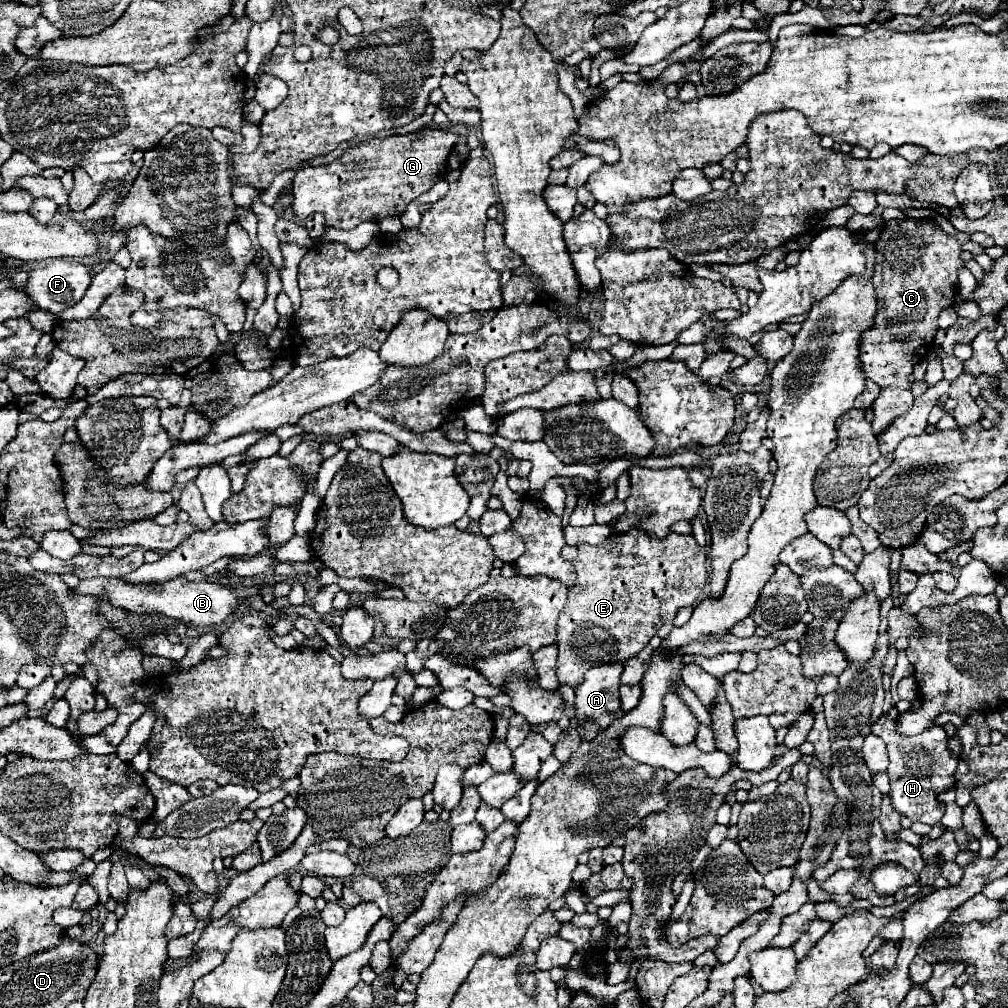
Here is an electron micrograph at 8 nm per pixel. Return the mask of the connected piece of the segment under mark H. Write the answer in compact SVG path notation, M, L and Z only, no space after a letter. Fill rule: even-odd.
M886 714L878 718L872 726L872 734L882 738L888 748L890 766L886 770L890 778L890 802L892 806L908 816L912 822L924 822L928 826L940 824L944 814L944 802L938 800L938 794L956 786L954 772L958 768L958 760L948 750L948 738L942 726L930 726L922 734L906 736L898 732L898 722L888 718Z

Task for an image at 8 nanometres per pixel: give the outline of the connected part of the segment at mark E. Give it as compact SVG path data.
M630 530L624 534L610 534L602 544L580 544L578 556L572 560L578 574L578 584L570 588L568 604L558 618L558 664L556 676L560 684L576 688L584 680L584 672L602 664L626 664L634 654L648 646L658 628L666 622L674 622L676 612L682 606L694 606L704 594L708 570L706 552L694 540L694 536L670 534L666 540L654 540L644 532Z

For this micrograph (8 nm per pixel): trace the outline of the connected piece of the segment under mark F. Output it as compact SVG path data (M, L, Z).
M58 258L30 272L26 292L30 292L30 298L36 300L42 310L58 314L82 300L90 282L92 272L88 266Z

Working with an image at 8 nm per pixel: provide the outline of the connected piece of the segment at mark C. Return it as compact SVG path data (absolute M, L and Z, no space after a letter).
M904 218L888 220L874 244L876 266L872 284L878 308L874 326L862 332L858 346L858 360L866 380L880 386L880 394L872 404L874 436L880 436L896 418L912 408L910 374L914 364L918 364L934 344L940 312L956 302L958 270L964 268L960 254L966 242L970 242L970 234L946 234L934 218Z

